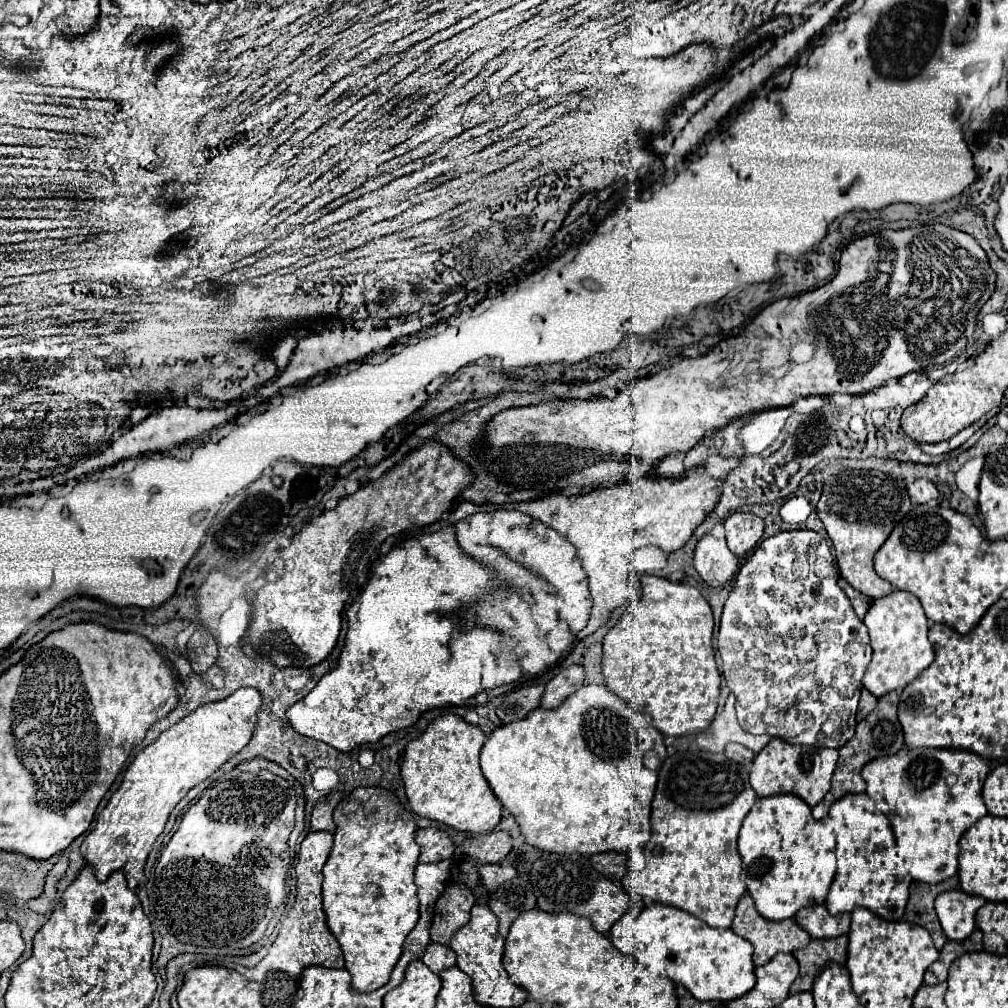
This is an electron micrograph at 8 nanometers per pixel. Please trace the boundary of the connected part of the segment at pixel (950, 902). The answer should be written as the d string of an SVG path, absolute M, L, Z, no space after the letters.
M945 891L935 899L935 911L939 923L951 941L967 939L975 929L975 913L985 903L977 895L963 891Z

